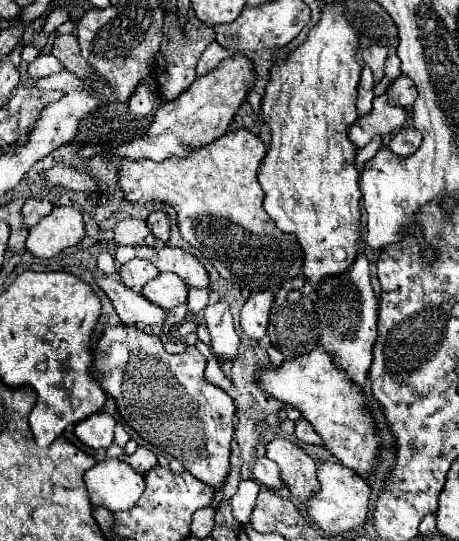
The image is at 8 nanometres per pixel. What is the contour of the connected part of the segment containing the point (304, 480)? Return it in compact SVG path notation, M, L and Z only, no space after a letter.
M274 438L266 444L266 456L280 466L282 480L298 502L306 502L320 488L316 478L316 462L306 454L306 450L290 440Z

